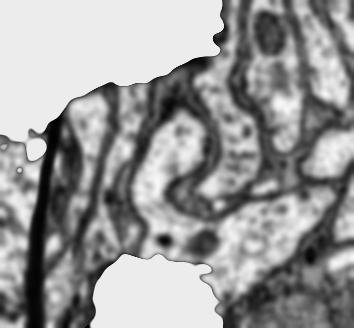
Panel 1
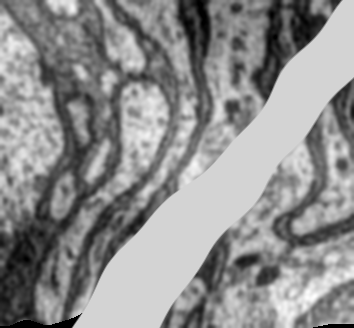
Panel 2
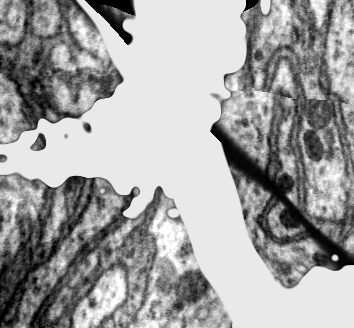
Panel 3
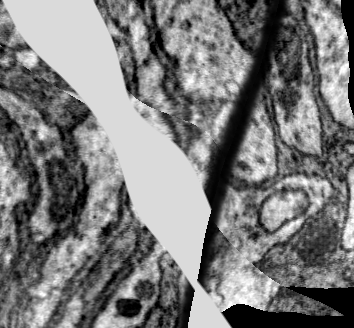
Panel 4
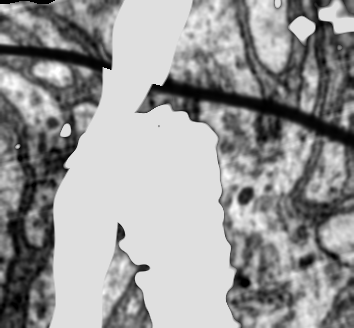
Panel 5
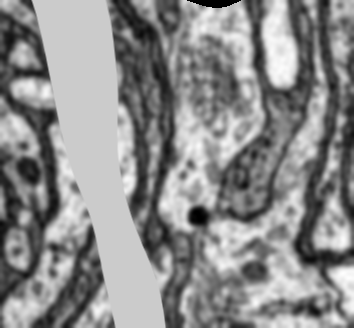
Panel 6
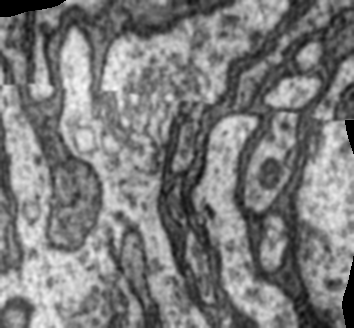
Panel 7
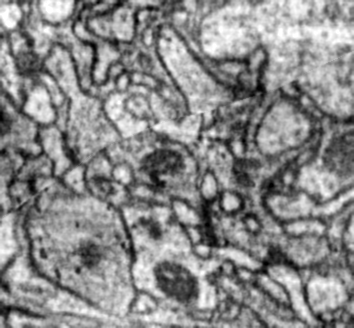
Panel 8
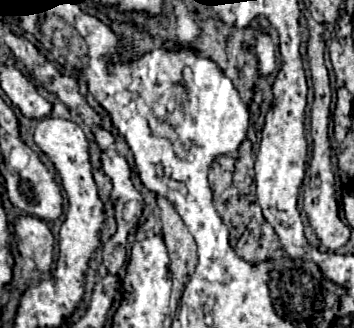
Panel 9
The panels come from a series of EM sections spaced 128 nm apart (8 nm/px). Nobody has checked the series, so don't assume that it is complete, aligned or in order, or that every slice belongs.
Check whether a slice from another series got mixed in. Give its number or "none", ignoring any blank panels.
8

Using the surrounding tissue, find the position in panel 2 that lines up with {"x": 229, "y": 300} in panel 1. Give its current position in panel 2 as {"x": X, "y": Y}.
{"x": 293, "y": 317}

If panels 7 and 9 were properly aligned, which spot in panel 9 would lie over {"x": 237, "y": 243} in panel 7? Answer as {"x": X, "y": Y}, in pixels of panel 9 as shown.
{"x": 75, "y": 250}

